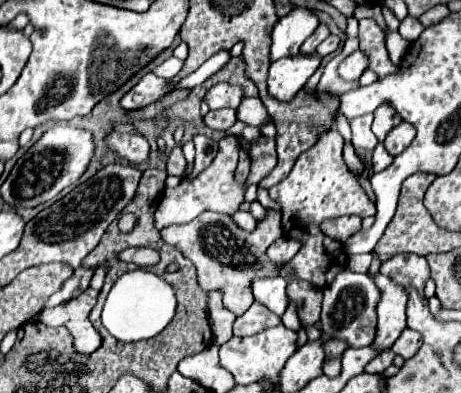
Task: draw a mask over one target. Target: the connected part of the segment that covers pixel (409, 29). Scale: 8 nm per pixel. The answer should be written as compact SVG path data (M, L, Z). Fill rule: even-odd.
M407 16L407 18L401 22L401 26L399 26L399 34L401 34L405 40L409 40L409 42L415 42L415 40L421 36L423 30L425 30L423 24L421 24L417 18L411 18L411 16Z

